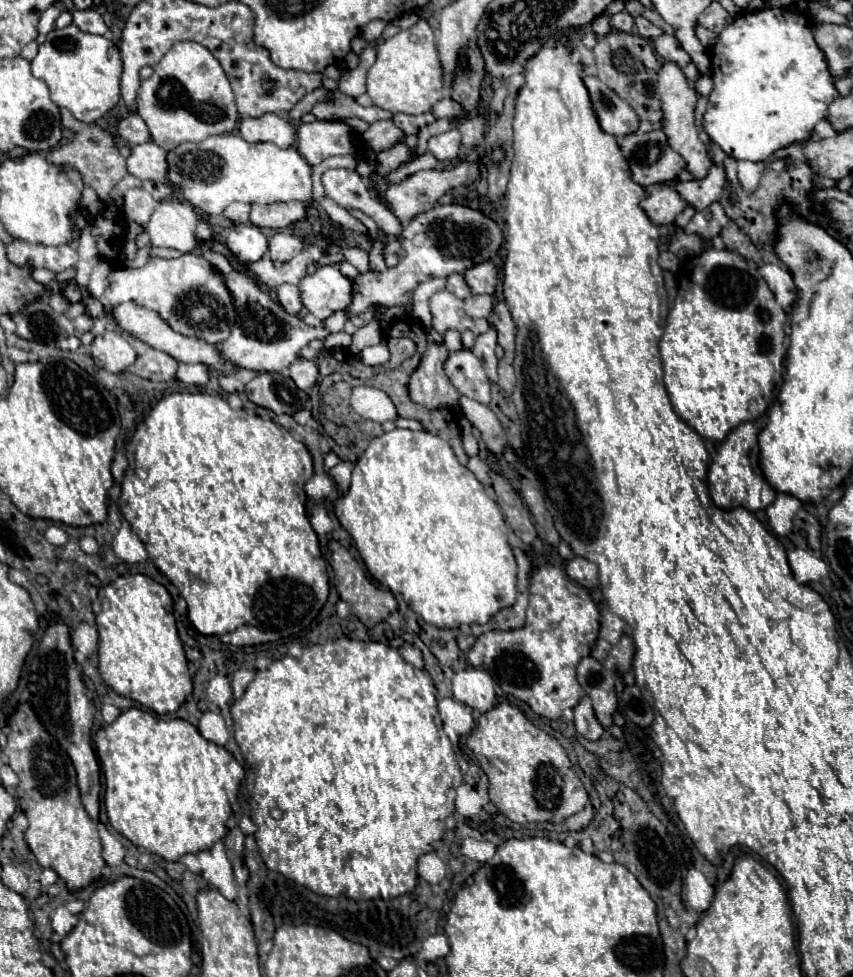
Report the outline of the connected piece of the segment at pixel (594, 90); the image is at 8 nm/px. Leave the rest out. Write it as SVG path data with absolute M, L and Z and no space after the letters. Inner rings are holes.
M584 74L582 80L584 80L584 86L588 88L598 124L606 134L620 138L638 130L638 116L628 102L624 102L614 90L610 90L596 76Z

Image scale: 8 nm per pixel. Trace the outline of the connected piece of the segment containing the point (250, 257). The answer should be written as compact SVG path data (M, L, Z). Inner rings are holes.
M236 224L226 234L226 246L242 262L254 262L268 250L268 238L254 224Z

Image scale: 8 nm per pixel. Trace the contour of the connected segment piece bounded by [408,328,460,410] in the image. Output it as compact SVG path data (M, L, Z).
M430 328L428 330L428 346L426 346L426 352L418 364L418 368L412 372L410 376L410 382L408 382L408 392L410 392L410 400L432 410L432 408L458 408L458 392L456 388L450 384L450 380L446 378L444 370L442 370L442 362L446 360L448 356L448 348L444 346L444 340L442 336Z

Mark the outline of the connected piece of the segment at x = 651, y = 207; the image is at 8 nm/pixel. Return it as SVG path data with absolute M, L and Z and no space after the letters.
M666 182L652 184L644 190L646 190L646 196L640 202L640 208L656 226L672 224L676 214L680 214L686 208L686 202L680 198L680 194Z

